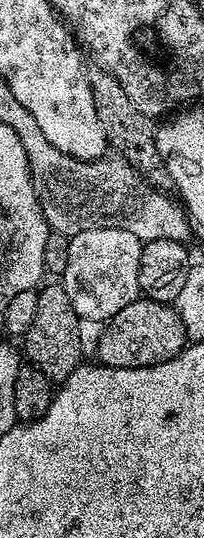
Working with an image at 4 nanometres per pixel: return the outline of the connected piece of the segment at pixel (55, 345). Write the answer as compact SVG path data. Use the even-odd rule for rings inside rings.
M53 283L40 290L37 294L39 308L35 311L35 319L31 327L25 332L23 344L25 344L24 356L28 364L43 371L50 381L63 383L82 364L81 357L81 328L83 322L75 315L75 307L71 307L71 298L67 296L65 286ZM29 356L29 357L27 357Z

